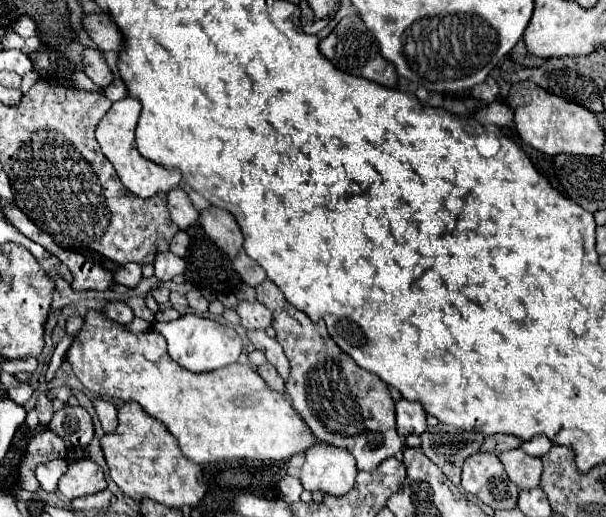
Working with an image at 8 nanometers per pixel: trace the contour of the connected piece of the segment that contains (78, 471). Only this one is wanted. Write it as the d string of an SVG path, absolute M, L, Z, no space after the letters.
M80 459L72 463L68 471L64 473L64 479L60 479L60 485L58 485L58 491L68 499L94 495L104 489L106 489L104 471L100 465L96 465L90 459Z

